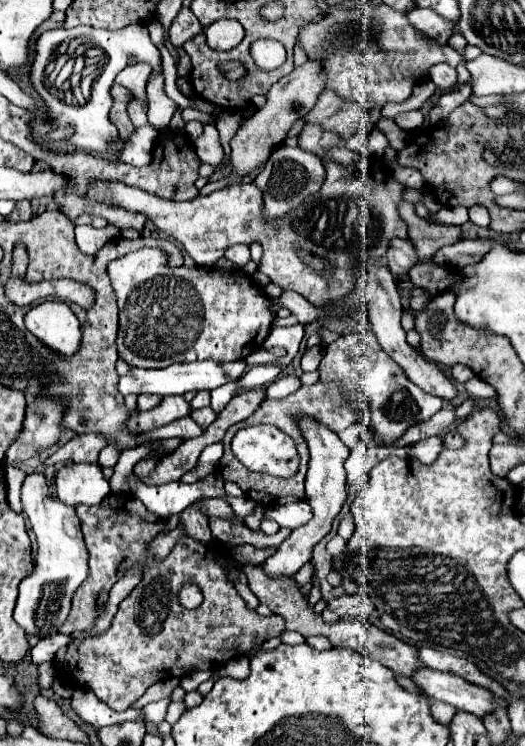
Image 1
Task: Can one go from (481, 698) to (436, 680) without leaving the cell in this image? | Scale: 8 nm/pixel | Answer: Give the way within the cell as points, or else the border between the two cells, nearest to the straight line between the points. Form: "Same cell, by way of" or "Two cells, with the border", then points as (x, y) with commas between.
Same cell, by way of (458, 690)

